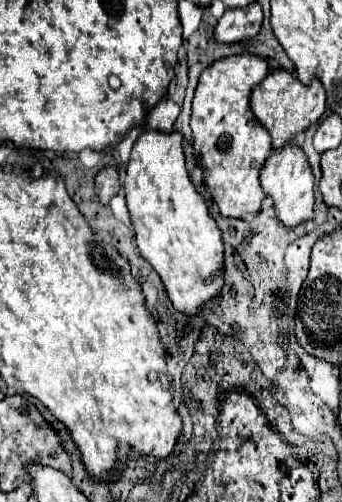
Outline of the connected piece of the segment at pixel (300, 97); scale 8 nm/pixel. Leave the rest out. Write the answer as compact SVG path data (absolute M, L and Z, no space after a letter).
M283 69L271 71L265 81L261 81L251 93L251 111L257 121L261 121L261 125L269 131L275 151L293 143L297 135L305 133L311 125L315 125L323 117L325 107L325 89L319 81L313 81L309 87L305 87L295 77L295 73Z

